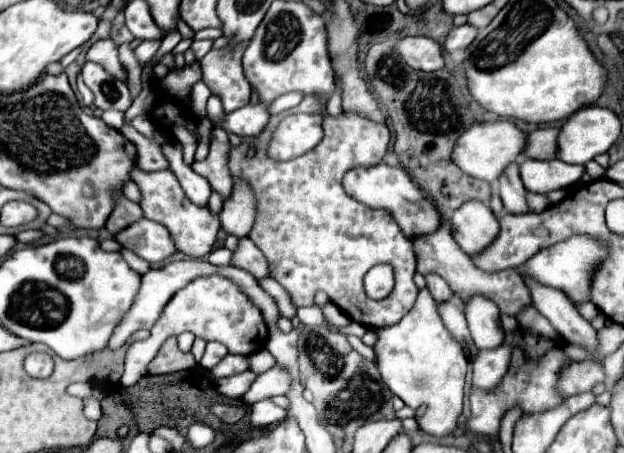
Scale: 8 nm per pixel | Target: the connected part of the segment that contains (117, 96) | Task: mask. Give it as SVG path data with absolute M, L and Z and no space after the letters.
M86 63L82 67L84 83L94 93L94 105L98 109L118 109L126 111L132 105L132 95L128 85L122 79L114 79L102 65L98 63Z

